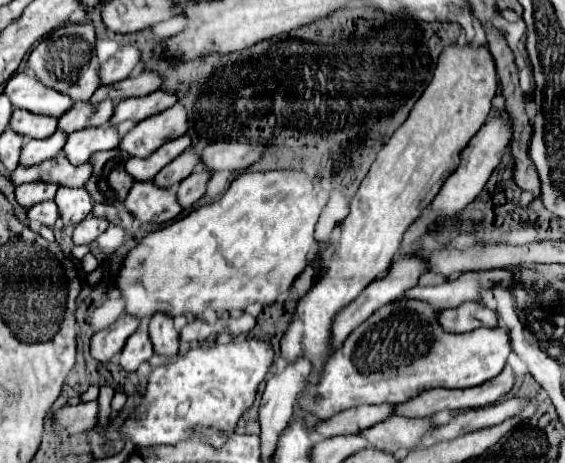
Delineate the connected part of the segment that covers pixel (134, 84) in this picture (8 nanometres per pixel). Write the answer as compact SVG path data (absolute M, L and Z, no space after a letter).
M143 70L137 76L129 76L121 82L115 82L111 86L101 86L99 90L95 90L95 94L91 96L89 102L101 102L105 98L111 98L113 102L119 102L123 98L131 98L131 96L147 96L155 90L159 90L163 84L163 78L159 76L159 72L155 70Z

